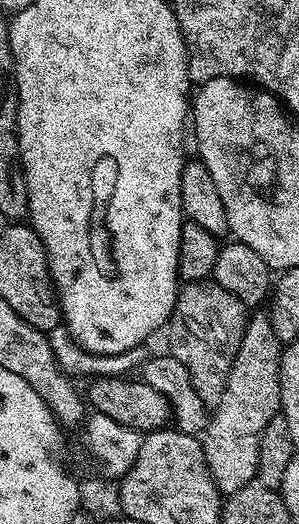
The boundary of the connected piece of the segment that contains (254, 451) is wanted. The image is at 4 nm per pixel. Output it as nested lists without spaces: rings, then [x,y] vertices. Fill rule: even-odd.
[[[254,312],[243,331],[225,389],[214,404],[201,441],[203,459],[220,494],[230,495],[250,486],[257,477],[260,437],[268,421],[280,410],[280,361],[283,345],[273,333],[270,316]]]

